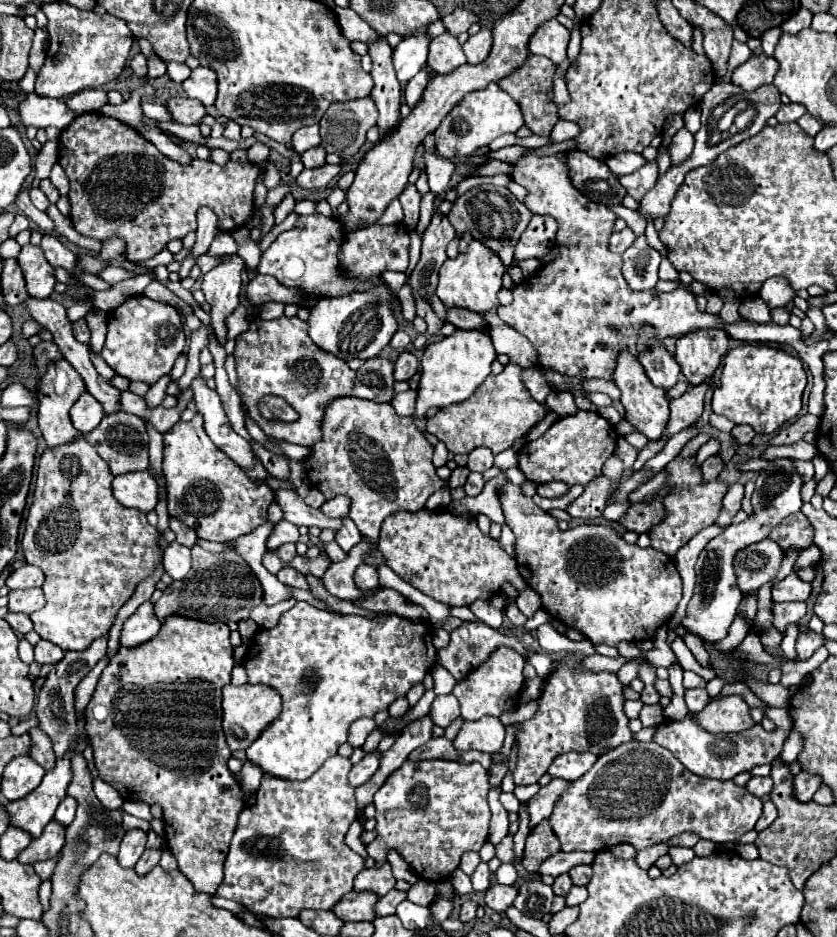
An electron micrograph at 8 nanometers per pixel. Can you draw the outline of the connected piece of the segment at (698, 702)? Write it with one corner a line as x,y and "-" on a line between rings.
685,689
685,703
691,713
697,713
709,703
709,695
705,689

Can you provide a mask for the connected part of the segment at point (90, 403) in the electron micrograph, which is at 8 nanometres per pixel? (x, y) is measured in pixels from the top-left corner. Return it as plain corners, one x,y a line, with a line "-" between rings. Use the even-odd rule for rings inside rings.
91,395
79,397
75,401
75,405
71,407
71,421
73,421
73,425
77,425
77,427
83,429
83,435
89,433
89,431
93,431
99,425
99,421
101,421
103,415
105,415
103,407

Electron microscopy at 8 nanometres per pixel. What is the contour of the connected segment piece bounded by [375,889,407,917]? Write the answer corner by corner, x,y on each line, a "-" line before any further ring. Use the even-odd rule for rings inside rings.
393,889
391,893
387,893
387,897
381,897
379,899
379,903
377,903
377,907
375,907
375,913
377,915
391,915
393,911
395,911
395,907
399,905
399,901
403,901
407,897
407,891
397,891
397,889

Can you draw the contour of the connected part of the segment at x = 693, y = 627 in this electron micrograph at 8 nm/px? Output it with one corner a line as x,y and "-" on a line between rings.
775,459
771,461
771,469
765,469
759,473
755,481
755,493
751,497
753,515
749,515
743,523
733,523
723,529
721,535
711,539
705,549
699,553
695,571
697,571
697,585
693,599
687,605
687,619
683,619
683,627
687,627
691,633
699,635
705,641
721,641
727,635
727,629
731,627
739,603
743,599
741,589
737,587
737,573
735,573
735,553
741,551
747,545
759,543
767,539
771,529
779,525
785,517
791,513
797,513
801,509
801,477
793,469
789,459

